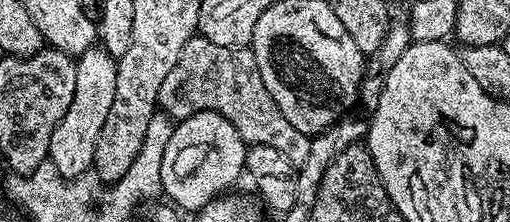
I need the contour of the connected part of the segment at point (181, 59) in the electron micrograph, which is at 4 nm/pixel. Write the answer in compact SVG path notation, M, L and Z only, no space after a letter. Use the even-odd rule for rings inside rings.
M199 34L192 36L190 42L182 46L182 54L178 54L178 63L174 66L174 70L170 70L166 82L162 82L158 108L163 115L176 122L199 112L222 114L222 118L226 118L232 123L234 130L238 130L245 145L274 146L274 150L282 150L282 154L290 158L296 169L299 169L310 155L311 139L306 134L294 130L294 126L290 126L290 121L283 116L282 110L278 110L278 102L270 98L270 90L266 90L266 82L262 82L262 74L258 74L258 62L254 62L251 47L218 46L205 36Z

